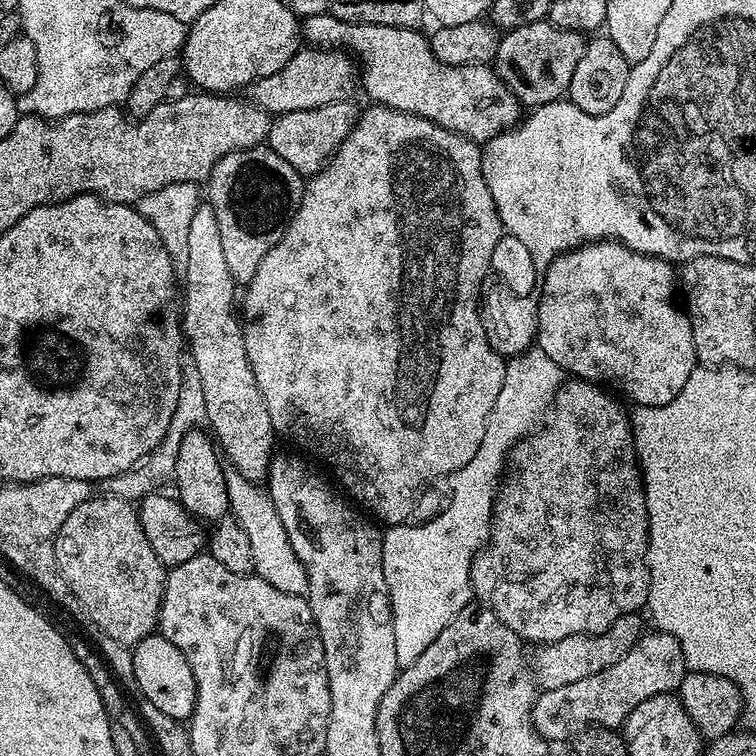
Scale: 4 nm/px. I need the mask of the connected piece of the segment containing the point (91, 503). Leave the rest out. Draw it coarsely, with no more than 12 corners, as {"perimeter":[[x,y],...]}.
{"perimeter":[[93,495],[54,547],[81,609],[135,646],[166,565],[133,501]]}

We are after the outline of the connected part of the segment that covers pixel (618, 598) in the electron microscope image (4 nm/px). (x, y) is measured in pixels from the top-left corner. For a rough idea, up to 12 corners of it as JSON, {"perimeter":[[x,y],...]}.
{"perimeter":[[568,378],[472,559],[536,646],[648,602],[629,413]]}

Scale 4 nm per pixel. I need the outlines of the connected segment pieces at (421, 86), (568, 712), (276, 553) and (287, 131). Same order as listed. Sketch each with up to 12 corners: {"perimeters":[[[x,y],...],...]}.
{"perimeters":[[[302,20],[347,50],[369,101],[483,142],[522,119],[495,67],[450,66],[423,31]],[[645,631],[614,666],[543,689],[536,733],[619,729],[689,671],[678,638]],[[225,471],[231,515],[252,572],[307,597],[308,575],[257,481]],[[351,99],[281,112],[267,147],[299,176],[321,172],[356,127]]]}

